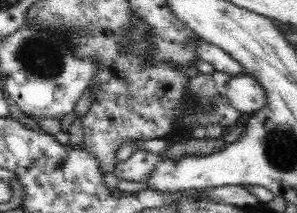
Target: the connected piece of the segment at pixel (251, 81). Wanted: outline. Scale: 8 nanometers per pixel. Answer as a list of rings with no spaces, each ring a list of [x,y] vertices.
[[[238,73],[230,76],[225,90],[228,102],[241,114],[258,111],[266,103],[263,87],[251,74]]]

